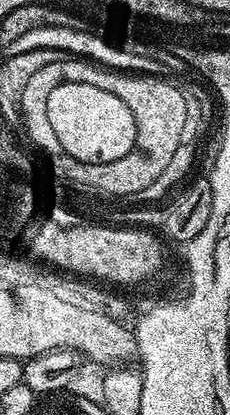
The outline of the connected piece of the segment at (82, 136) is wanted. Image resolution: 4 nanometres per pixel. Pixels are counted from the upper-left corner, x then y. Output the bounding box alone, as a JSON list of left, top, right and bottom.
[46,81,136,164]

